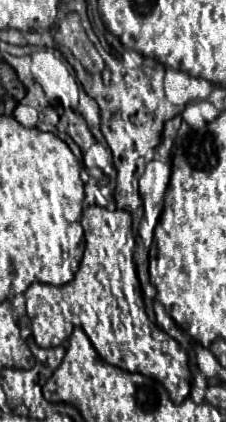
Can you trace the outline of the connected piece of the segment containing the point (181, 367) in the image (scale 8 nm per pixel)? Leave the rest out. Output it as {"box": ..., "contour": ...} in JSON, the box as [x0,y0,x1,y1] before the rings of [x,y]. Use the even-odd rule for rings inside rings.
{"box":[25,206,191,404],"contour":[[[87,206],[81,216],[81,226],[85,230],[85,252],[79,262],[79,270],[71,282],[65,286],[51,286],[43,282],[35,282],[25,290],[25,314],[29,316],[32,336],[41,348],[53,348],[65,342],[73,325],[83,326],[91,344],[99,352],[99,356],[125,372],[139,372],[143,376],[151,376],[159,380],[169,392],[175,404],[181,404],[191,390],[191,372],[187,352],[165,334],[155,322],[151,322],[146,313],[140,283],[133,260],[136,240],[132,231],[132,217],[127,210],[107,210],[101,206]]]}

